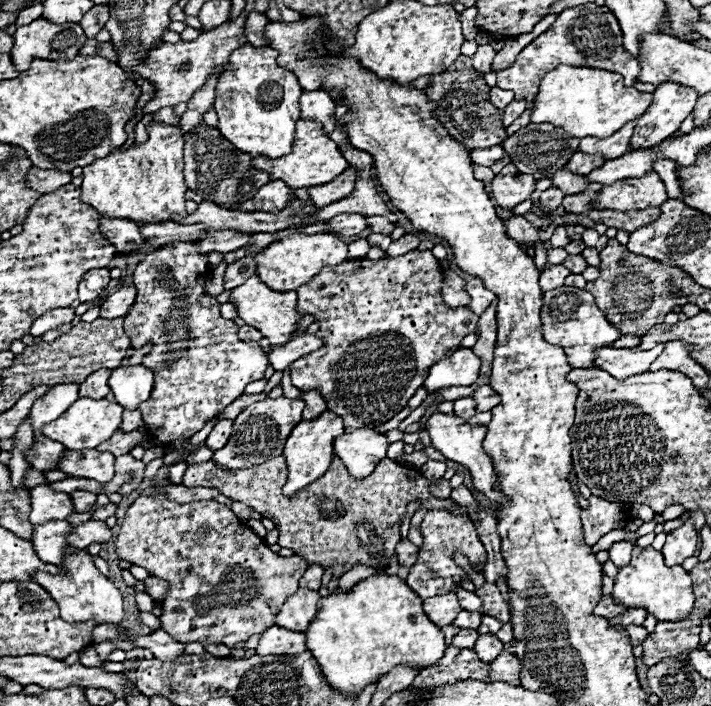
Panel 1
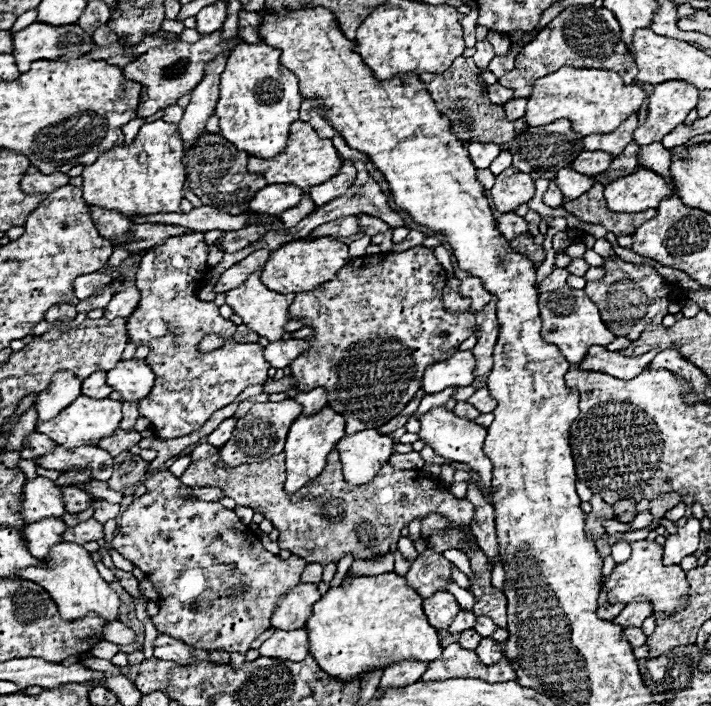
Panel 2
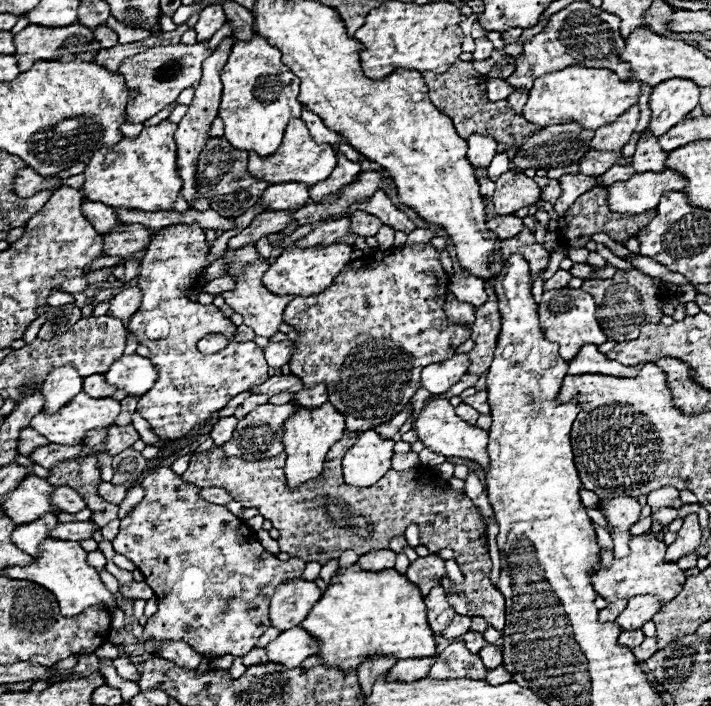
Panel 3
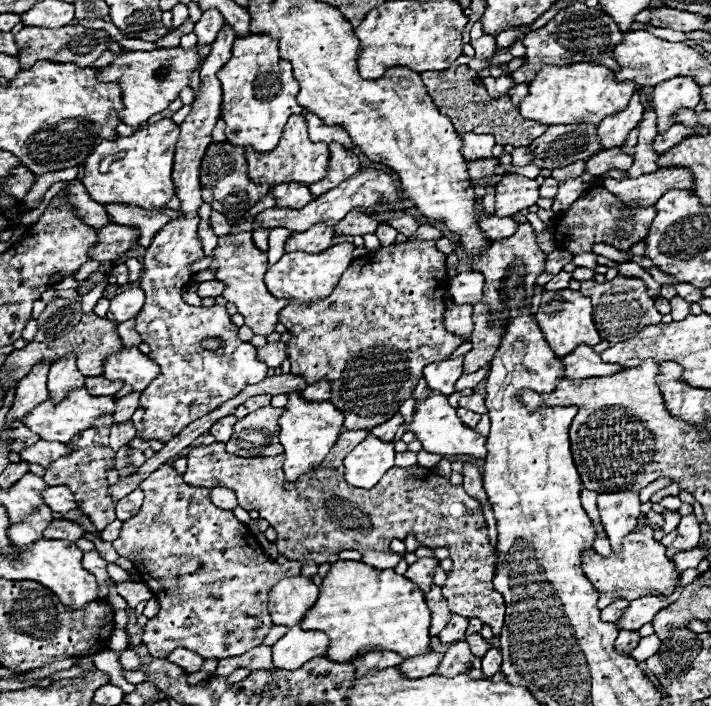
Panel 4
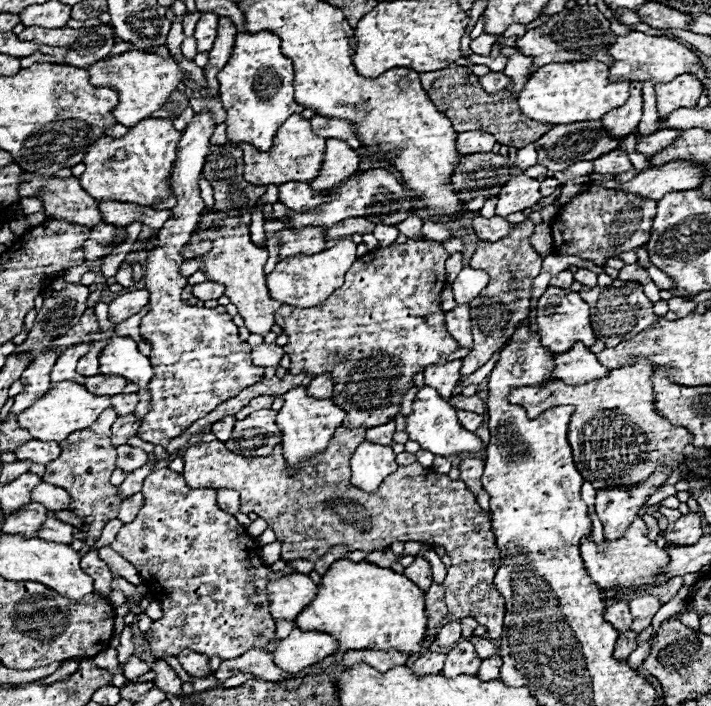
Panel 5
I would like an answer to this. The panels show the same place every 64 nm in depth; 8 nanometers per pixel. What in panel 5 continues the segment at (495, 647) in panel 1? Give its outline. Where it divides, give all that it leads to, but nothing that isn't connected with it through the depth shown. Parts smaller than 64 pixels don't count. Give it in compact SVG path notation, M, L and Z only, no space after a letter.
M492 656L488 660L482 660L482 666L478 670L478 678L480 680L494 680L494 678L498 678L500 666L502 666L500 656Z

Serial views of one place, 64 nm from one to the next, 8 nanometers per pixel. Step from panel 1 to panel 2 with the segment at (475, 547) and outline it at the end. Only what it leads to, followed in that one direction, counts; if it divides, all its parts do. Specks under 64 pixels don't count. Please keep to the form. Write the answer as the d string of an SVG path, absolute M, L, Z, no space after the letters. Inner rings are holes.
M430 514L422 520L422 538L428 538L432 534L436 534L438 530L444 530L448 526L448 520L442 518L440 514ZM426 548L426 552L412 562L406 580L422 598L430 598L436 590L446 590L450 582L450 562L432 548Z

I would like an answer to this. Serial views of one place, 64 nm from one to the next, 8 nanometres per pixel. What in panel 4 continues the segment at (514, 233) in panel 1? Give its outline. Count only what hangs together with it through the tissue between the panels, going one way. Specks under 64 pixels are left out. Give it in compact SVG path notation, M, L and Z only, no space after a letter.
M482 216L478 220L478 226L482 230L482 234L490 240L502 240L506 236L512 236L518 228L518 222L514 222L510 216L506 218L498 218L498 216Z

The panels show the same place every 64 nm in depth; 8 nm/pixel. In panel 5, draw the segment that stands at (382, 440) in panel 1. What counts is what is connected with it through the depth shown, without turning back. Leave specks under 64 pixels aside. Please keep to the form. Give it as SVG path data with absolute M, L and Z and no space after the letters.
M362 442L350 458L352 478L350 482L366 492L376 492L386 476L398 468L396 454L388 446Z

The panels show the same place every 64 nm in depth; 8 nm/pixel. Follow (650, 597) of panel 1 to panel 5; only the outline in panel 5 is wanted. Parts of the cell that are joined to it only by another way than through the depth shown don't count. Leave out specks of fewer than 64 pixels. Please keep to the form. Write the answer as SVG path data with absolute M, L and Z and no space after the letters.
M634 516L630 530L624 532L622 538L614 540L614 542L606 542L604 544L604 552L598 550L598 546L594 544L592 536L588 536L580 548L586 550L584 564L588 568L588 574L592 576L592 580L600 586L600 588L610 588L616 584L644 584L644 582L652 582L658 578L658 572L662 568L666 568L668 564L668 554L664 552L664 548L658 548L656 542L646 538L646 524L640 516Z

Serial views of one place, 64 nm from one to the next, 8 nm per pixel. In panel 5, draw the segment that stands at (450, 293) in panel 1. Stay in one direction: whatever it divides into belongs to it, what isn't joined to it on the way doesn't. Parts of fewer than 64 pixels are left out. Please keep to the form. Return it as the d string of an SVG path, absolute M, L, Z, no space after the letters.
M458 304L454 310L446 312L446 326L452 338L460 344L460 348L472 348L472 332L470 332L470 308L468 304Z

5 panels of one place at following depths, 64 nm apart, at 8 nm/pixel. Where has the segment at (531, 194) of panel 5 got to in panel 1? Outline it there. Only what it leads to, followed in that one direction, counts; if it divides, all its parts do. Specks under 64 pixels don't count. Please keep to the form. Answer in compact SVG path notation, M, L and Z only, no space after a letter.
M508 164L500 174L496 174L492 182L492 196L500 208L512 210L514 206L530 198L534 186L536 186L534 176L522 174L514 164Z

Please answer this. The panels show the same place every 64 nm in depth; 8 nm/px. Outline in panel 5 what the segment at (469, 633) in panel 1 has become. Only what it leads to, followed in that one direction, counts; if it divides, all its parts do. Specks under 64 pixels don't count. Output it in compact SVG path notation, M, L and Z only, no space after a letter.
M472 636L472 638L470 638L470 642L474 644L476 654L478 654L482 660L486 660L486 656L496 656L496 654L498 654L498 648L492 644L492 640L490 640L490 638Z

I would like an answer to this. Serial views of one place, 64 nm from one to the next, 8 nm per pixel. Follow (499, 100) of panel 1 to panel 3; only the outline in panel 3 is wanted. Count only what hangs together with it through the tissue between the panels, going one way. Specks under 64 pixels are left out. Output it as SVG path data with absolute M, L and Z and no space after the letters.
M490 78L486 82L486 86L488 86L488 98L492 102L504 100L504 98L508 98L514 92L514 88L510 88L510 84L506 84L504 78Z

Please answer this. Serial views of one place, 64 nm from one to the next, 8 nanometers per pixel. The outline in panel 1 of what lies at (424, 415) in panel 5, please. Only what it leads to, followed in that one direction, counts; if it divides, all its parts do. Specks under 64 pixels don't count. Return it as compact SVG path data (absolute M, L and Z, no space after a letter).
M434 412L430 416L430 422L426 422L426 432L430 436L430 442L432 446L442 452L448 460L452 462L458 462L458 464L464 464L470 474L472 474L472 480L474 480L474 488L486 498L490 500L492 506L498 506L498 504L504 504L508 498L500 492L500 488L496 486L496 476L494 476L494 464L490 460L490 456L484 452L482 448L482 440L484 440L484 434L486 434L486 426L472 426L458 418L458 416L448 416L448 414L442 414L442 412Z

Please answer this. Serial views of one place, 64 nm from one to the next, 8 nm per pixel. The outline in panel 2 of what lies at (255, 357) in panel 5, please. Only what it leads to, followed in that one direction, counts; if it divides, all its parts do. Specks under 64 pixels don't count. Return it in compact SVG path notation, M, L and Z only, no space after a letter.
M278 340L278 342L270 342L264 348L266 360L270 362L272 368L286 368L290 366L304 350L308 350L308 342L306 340Z

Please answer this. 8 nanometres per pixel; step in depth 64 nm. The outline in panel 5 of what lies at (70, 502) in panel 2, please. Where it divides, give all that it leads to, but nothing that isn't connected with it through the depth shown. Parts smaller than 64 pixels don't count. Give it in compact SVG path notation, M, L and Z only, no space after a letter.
M40 482L34 488L34 492L30 492L30 498L34 502L40 502L48 510L66 510L70 504L70 496L66 490L52 486L52 484L46 484L46 482Z

